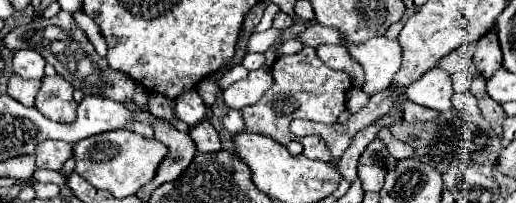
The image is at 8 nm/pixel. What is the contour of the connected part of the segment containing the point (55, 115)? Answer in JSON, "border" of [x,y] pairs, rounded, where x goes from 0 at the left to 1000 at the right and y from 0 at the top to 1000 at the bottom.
{"border":[[[118,369],[83,379],[68,527],[107,606],[141,606],[149,586],[149,507],[141,488],[141,419]]]}

